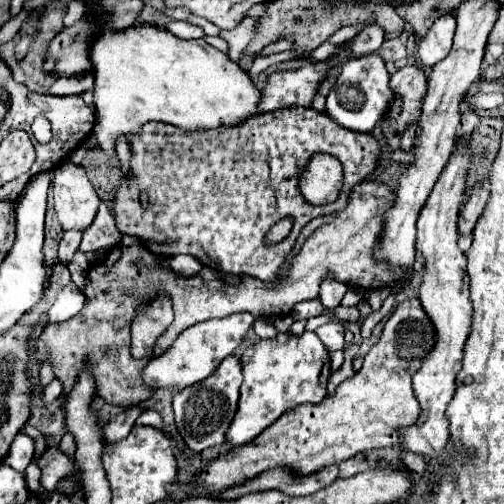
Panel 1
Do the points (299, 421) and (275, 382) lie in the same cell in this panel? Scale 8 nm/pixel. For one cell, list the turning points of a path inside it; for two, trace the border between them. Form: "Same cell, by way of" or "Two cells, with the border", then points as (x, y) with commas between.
Two cells, with the border (249, 444), (285, 413), (294, 411), (296, 408), (299, 408), (299, 405), (320, 403), (328, 394)

